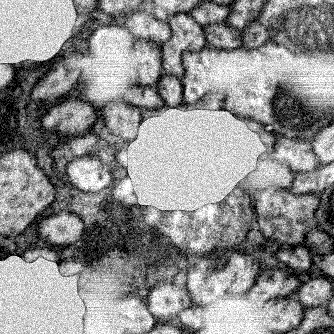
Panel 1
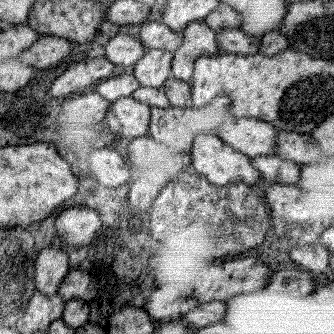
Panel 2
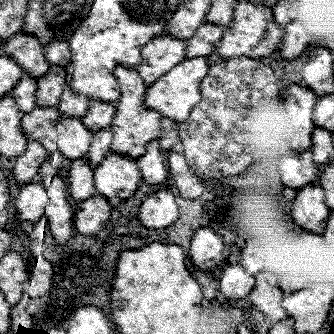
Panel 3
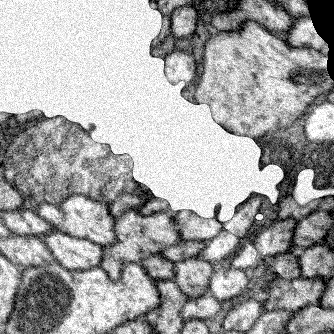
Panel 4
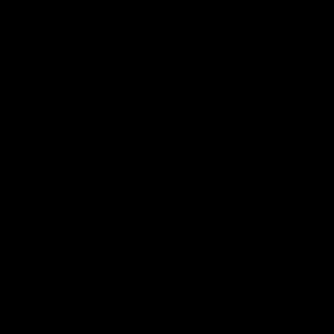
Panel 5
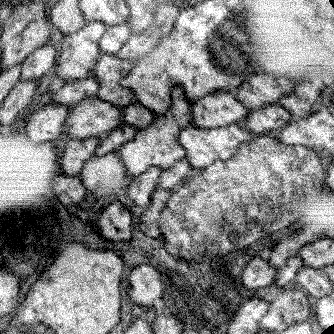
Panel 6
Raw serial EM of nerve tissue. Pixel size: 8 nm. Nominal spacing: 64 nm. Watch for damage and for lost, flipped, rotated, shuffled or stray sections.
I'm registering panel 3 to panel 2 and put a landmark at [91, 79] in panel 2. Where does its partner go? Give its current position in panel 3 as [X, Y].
[67, 197]

